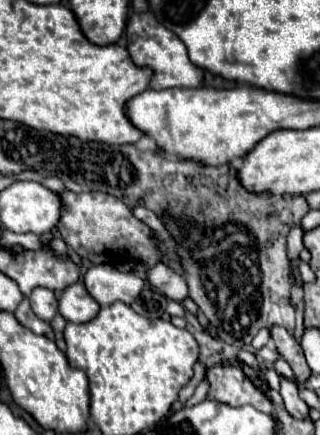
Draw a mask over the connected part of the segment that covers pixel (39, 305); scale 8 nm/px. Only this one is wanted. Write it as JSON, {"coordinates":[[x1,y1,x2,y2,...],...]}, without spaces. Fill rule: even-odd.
{"coordinates":[[38,287,38,289,32,291,32,295,28,299,32,303,34,313,46,323,50,323,54,319,54,315,58,313,58,299,56,299,56,295,50,289]]}

